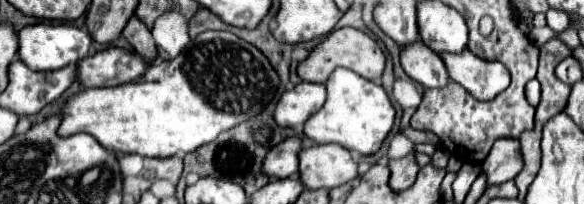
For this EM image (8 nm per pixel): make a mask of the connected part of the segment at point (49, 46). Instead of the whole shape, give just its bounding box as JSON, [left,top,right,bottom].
[18,23,92,71]

